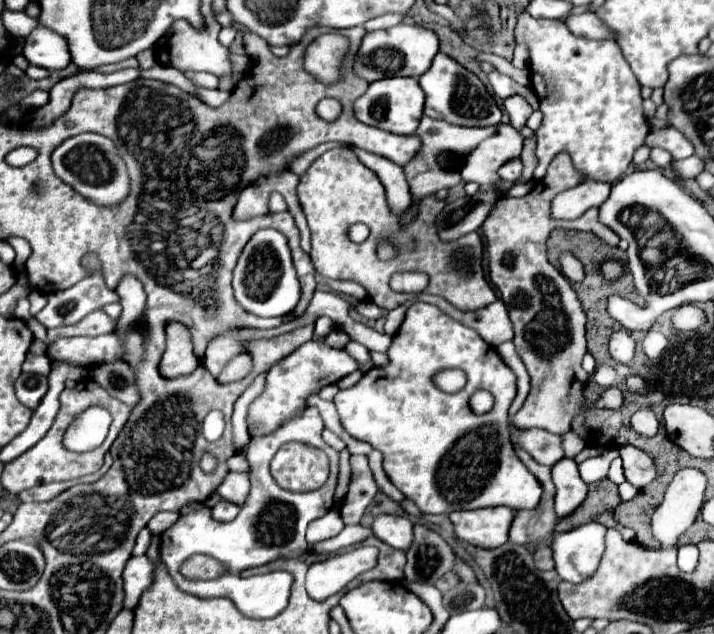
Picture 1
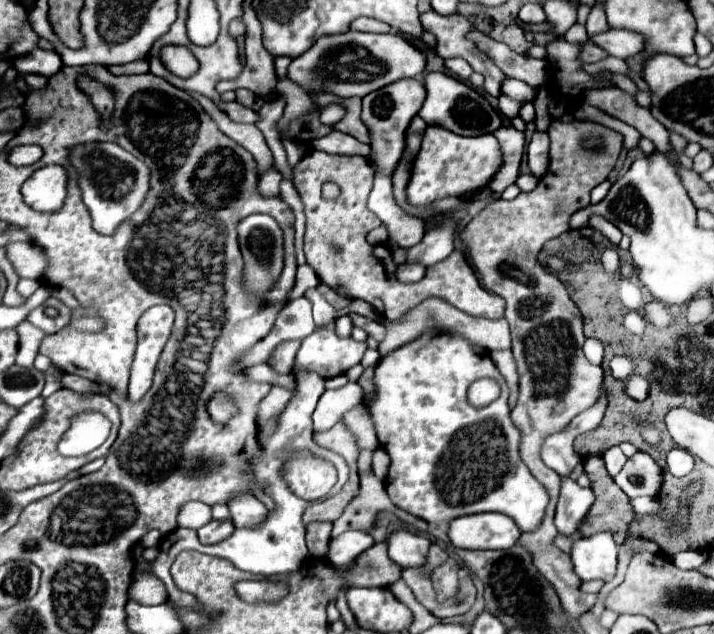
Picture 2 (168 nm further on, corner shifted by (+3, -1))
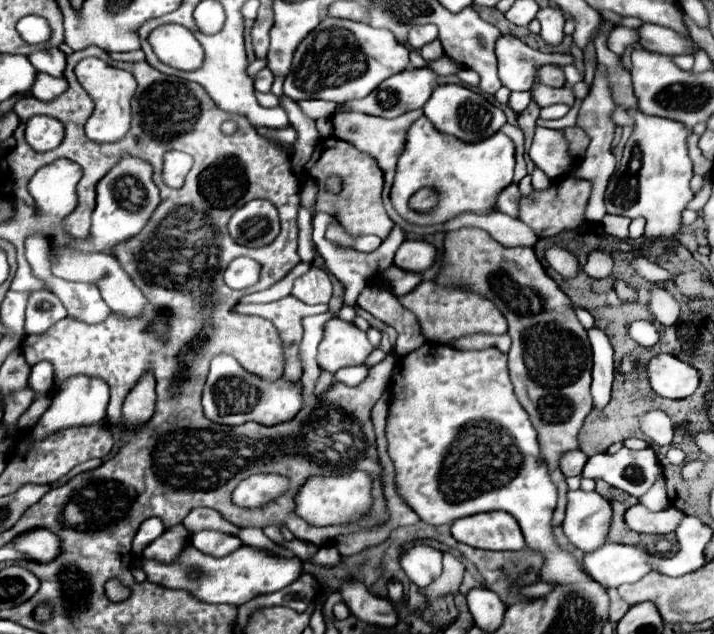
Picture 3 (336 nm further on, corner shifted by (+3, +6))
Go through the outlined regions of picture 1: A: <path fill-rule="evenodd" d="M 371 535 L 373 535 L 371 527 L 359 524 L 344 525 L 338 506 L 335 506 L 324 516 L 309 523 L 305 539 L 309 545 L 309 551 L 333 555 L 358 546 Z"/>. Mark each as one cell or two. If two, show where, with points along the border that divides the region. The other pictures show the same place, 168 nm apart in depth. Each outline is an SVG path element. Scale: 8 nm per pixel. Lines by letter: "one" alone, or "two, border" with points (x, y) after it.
A: two, border (345, 525), (334, 537), (317, 541), (309, 547)

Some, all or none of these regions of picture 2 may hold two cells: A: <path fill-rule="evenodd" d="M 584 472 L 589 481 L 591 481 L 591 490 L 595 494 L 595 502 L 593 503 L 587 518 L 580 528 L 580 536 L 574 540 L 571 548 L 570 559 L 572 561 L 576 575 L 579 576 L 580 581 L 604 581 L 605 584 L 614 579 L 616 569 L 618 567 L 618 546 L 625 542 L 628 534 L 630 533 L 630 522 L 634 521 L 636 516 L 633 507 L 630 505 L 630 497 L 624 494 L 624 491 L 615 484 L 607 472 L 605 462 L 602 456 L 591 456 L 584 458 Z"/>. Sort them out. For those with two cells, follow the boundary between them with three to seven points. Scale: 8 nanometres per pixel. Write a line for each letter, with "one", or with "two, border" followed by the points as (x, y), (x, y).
A: two, border (579, 537), (607, 531), (618, 545)

